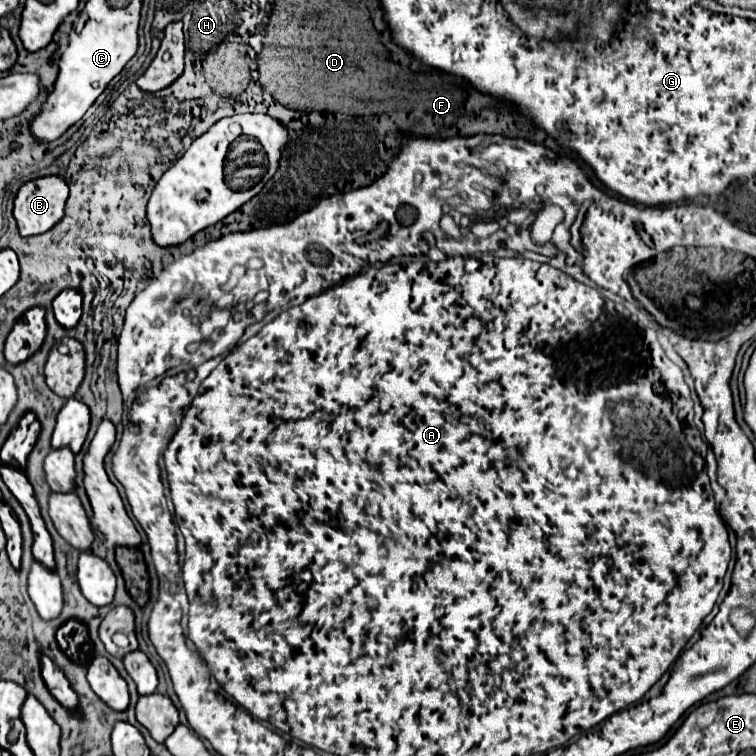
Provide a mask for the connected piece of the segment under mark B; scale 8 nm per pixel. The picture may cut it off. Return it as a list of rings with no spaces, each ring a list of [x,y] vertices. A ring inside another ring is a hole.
[[[45,176],[25,182],[13,202],[13,216],[21,236],[37,236],[51,230],[65,214],[69,190],[61,176]]]

